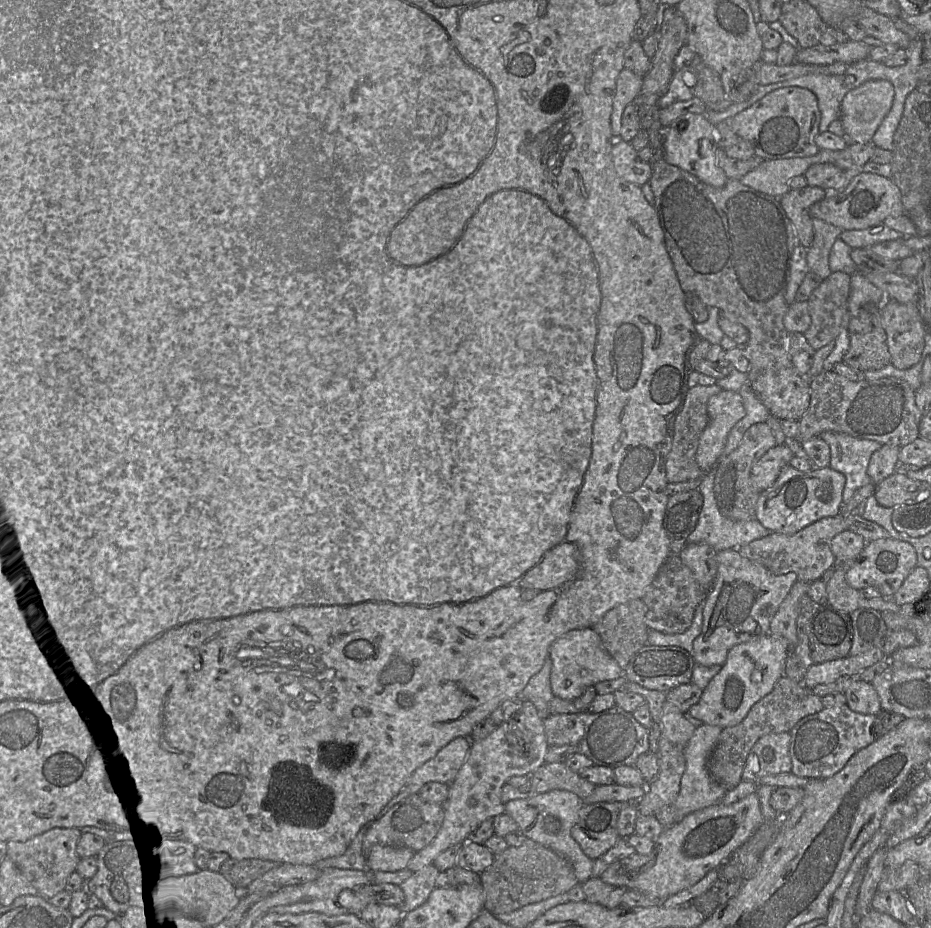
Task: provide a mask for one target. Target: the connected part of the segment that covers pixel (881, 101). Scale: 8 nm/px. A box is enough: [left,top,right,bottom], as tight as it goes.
[840,80,894,144]

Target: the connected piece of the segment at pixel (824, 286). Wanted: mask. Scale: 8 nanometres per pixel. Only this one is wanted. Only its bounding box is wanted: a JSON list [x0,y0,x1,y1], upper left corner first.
[803,272,851,351]

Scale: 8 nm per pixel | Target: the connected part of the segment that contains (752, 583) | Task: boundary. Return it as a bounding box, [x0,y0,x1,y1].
[692,549,798,666]

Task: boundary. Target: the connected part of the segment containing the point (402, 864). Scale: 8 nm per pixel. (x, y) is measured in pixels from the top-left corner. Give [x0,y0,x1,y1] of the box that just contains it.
[367,845,415,872]

